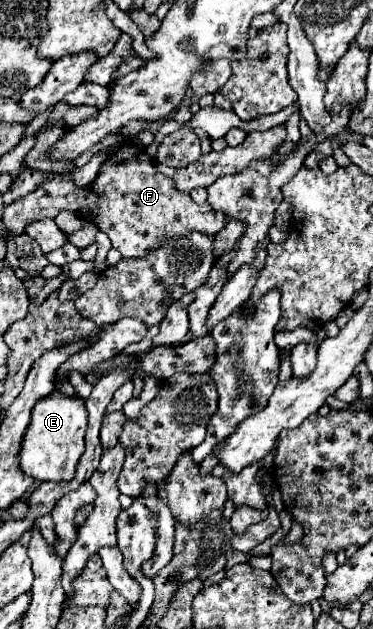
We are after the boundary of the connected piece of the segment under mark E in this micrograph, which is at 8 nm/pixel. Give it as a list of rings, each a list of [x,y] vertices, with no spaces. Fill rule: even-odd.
[[[53,391],[37,401],[33,407],[31,425],[21,445],[21,471],[37,481],[71,481],[75,477],[77,463],[85,451],[87,411],[81,397],[73,397],[61,391]]]

